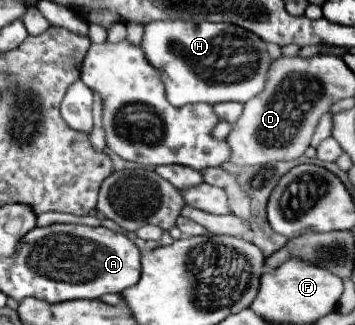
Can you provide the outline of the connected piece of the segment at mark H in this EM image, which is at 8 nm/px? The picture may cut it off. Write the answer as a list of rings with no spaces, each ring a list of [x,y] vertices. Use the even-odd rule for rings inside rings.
[[[155,20],[145,26],[143,34],[143,52],[157,70],[163,72],[163,84],[167,88],[167,98],[173,106],[185,104],[219,104],[219,102],[247,102],[257,96],[267,82],[267,72],[271,66],[269,52],[265,50],[265,42],[257,38],[257,34],[249,34],[249,30],[241,30],[233,24],[215,24],[215,22],[189,22],[189,20]]]

